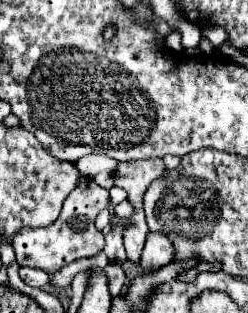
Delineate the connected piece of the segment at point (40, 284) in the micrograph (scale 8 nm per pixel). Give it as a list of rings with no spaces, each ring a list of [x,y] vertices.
[[[20,268],[20,278],[28,284],[28,286],[34,286],[34,288],[44,288],[48,284],[48,274],[42,272],[42,270],[36,270],[36,268]]]

